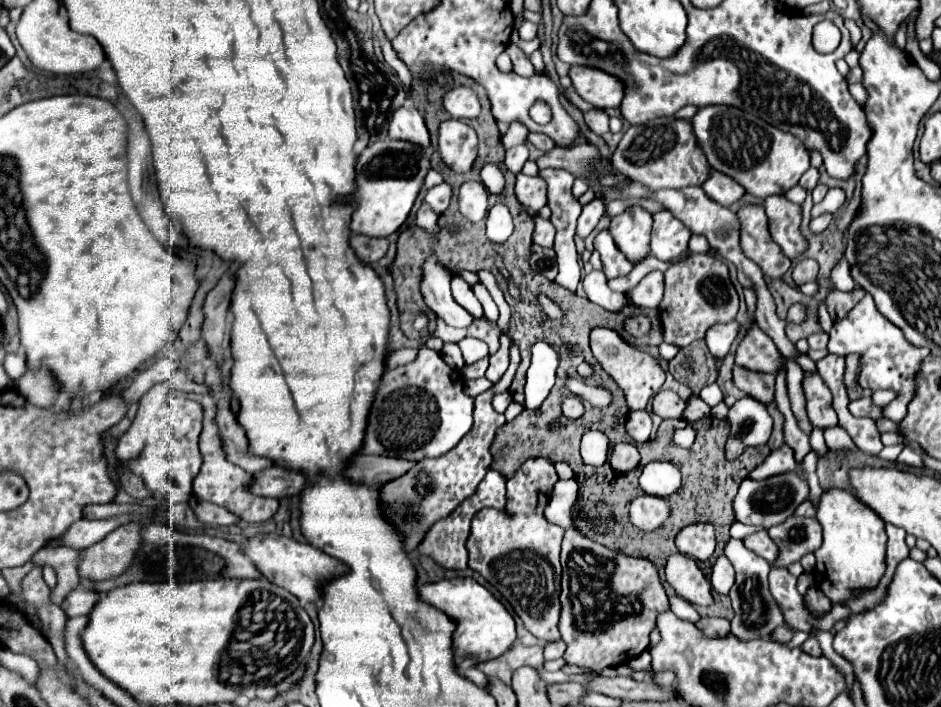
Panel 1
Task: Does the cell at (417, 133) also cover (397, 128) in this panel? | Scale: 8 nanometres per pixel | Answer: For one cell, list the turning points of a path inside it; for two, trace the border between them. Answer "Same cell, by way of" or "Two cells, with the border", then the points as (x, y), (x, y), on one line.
Same cell, by way of (415, 133), (398, 121)

